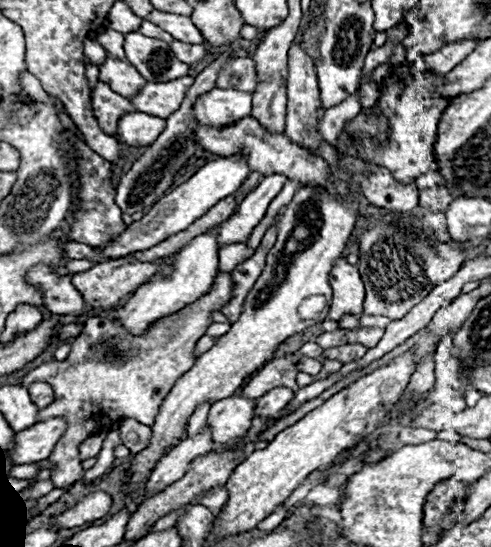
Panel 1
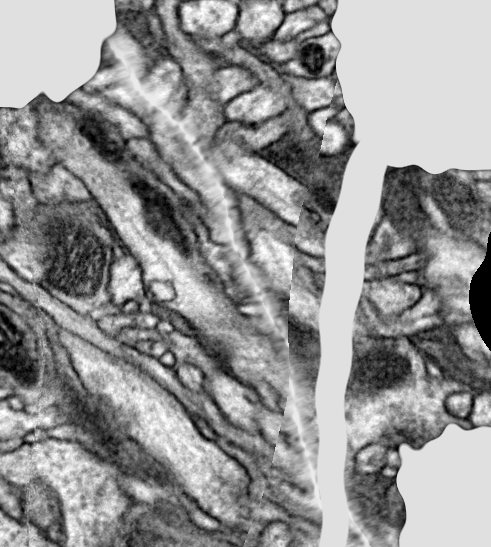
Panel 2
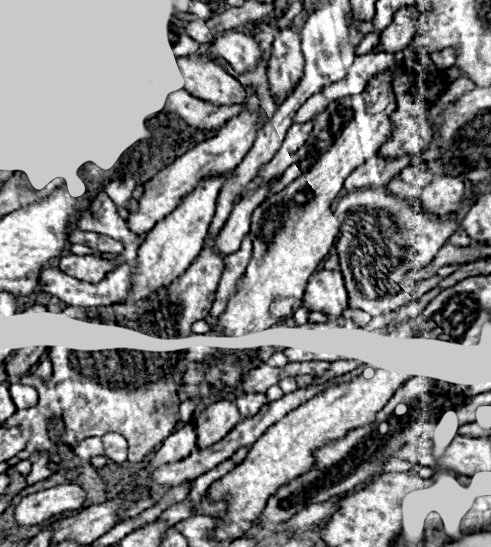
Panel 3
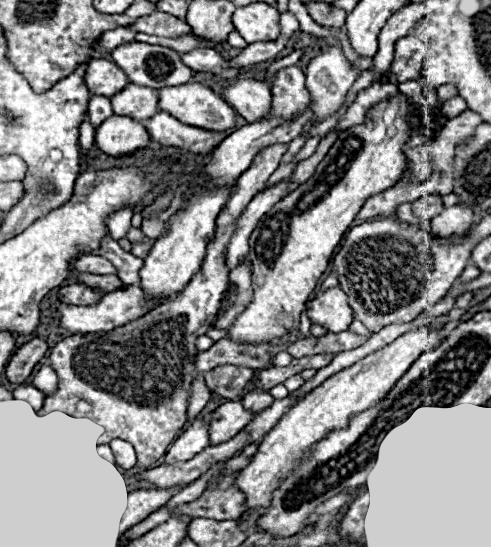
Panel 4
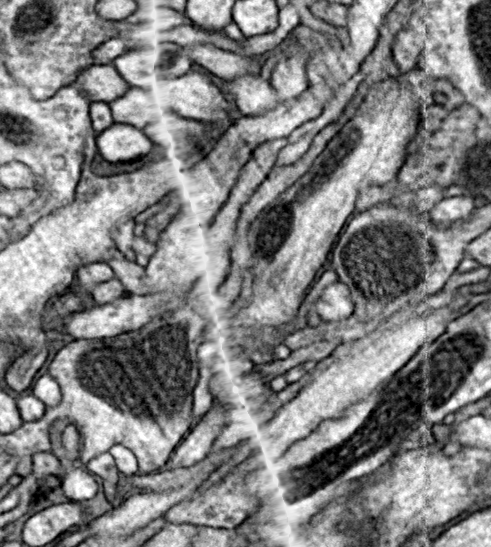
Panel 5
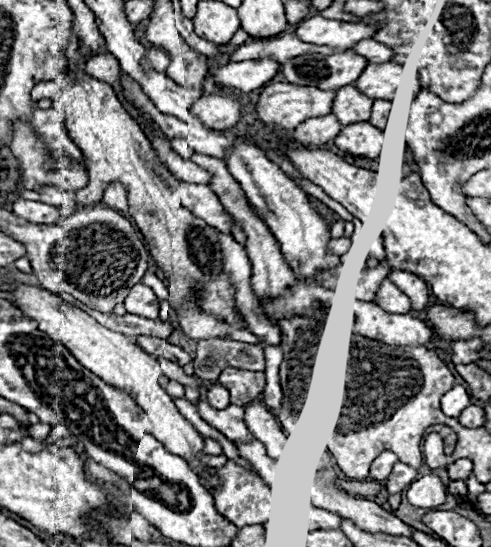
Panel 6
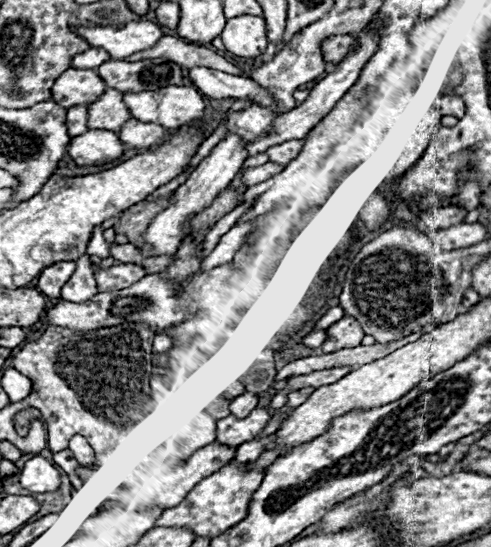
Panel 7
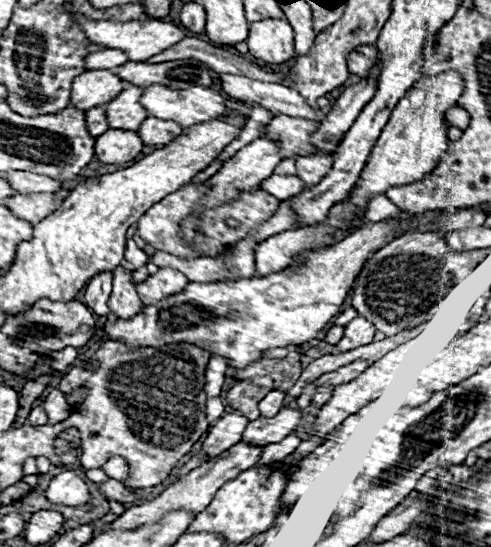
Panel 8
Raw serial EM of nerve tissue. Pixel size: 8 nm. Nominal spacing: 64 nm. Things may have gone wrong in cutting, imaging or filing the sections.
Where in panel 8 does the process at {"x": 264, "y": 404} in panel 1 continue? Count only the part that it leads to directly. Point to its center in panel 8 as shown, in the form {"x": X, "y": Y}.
{"x": 272, "y": 404}

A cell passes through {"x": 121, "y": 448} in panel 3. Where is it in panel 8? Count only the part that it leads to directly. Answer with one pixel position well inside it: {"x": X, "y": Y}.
{"x": 118, "y": 469}

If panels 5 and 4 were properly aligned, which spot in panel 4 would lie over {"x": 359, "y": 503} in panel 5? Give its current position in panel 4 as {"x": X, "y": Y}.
{"x": 360, "y": 510}

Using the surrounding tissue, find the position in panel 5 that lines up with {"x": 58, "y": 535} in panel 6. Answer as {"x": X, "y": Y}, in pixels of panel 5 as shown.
{"x": 422, "y": 534}

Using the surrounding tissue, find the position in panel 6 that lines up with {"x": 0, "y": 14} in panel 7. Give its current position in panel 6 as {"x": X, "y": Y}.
{"x": 476, "y": 5}

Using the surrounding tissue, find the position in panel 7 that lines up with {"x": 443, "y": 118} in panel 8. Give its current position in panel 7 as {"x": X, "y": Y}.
{"x": 441, "y": 105}

